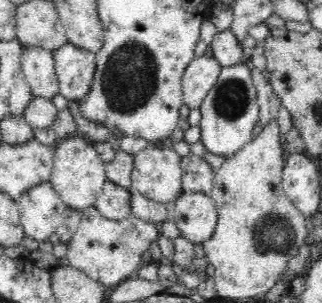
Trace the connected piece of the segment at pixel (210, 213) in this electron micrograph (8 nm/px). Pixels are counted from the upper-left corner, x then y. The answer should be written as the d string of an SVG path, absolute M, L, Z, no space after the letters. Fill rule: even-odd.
M183 193L170 205L170 218L183 237L193 244L203 244L215 230L218 213L210 196Z

